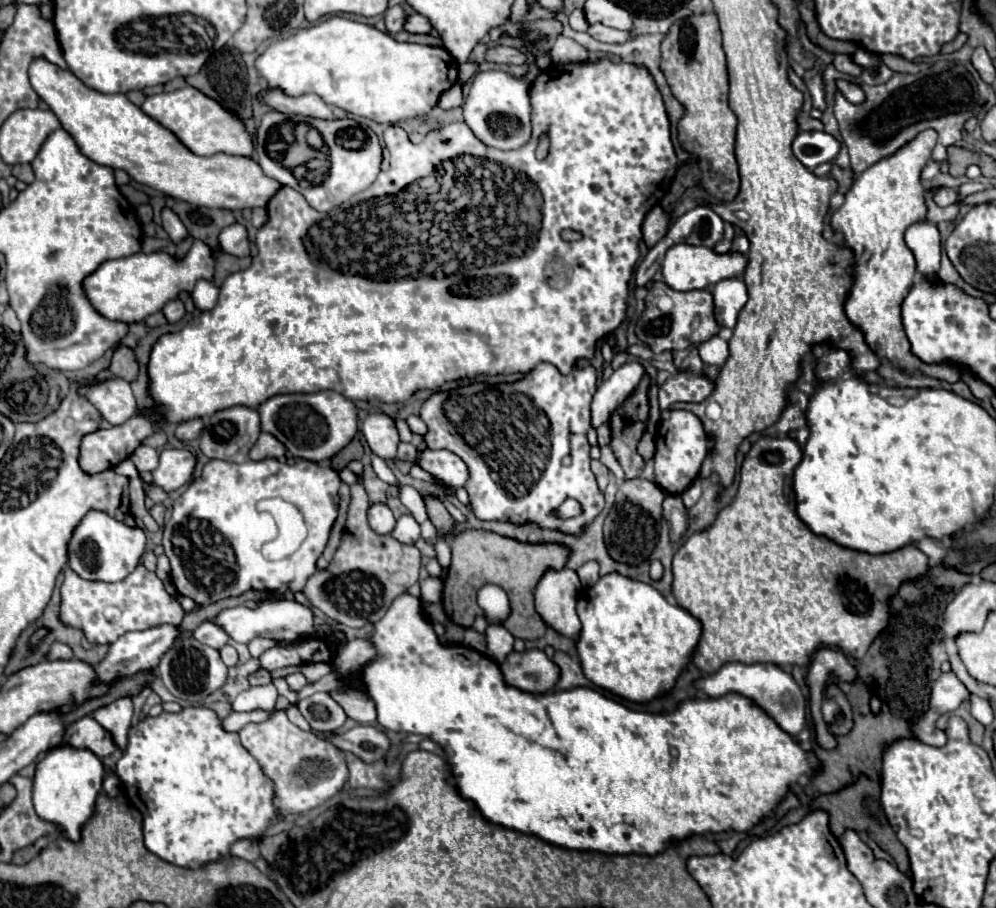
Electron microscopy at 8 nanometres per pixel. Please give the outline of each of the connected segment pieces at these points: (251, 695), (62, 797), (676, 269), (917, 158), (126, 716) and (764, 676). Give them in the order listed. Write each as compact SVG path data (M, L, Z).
M274 684L266 686L252 686L236 696L236 700L230 702L232 710L236 712L248 712L248 710L272 710L274 702L278 698L278 692Z
M70 744L56 746L46 752L46 756L36 764L36 776L34 776L34 806L40 818L54 822L62 834L68 834L68 838L76 840L80 838L80 826L88 820L88 814L92 814L92 806L96 802L96 796L102 788L104 780L104 766L102 760L86 750L86 748L74 748Z
M676 244L668 248L664 260L662 260L662 280L674 288L674 290L700 290L706 286L712 286L724 278L740 276L746 266L746 256L728 252L718 254L714 250L708 250L706 246L690 246L690 244Z
M924 130L920 132L916 138L912 138L910 142L906 142L902 148L898 148L892 156L882 158L880 162L872 164L870 168L866 168L848 188L848 192L844 194L844 204L834 210L832 214L832 228L836 232L844 234L844 242L848 248L854 250L856 254L856 264L854 264L854 284L850 288L850 294L846 298L844 310L846 316L850 318L852 324L856 324L862 332L864 338L868 342L868 346L886 360L892 360L896 366L900 368L916 368L918 372L924 372L932 378L938 380L946 380L946 382L956 382L960 380L960 370L954 364L948 362L940 362L940 364L926 364L922 362L918 356L912 354L910 350L910 342L904 334L904 326L902 326L902 302L908 296L912 282L914 282L914 274L916 274L916 260L912 258L912 250L906 246L904 242L904 232L908 226L926 220L926 202L924 202L924 186L922 186L922 170L928 164L930 156L932 156L932 148L936 146L936 130Z
M124 696L106 704L94 710L92 718L96 718L112 734L116 746L124 750L124 746L128 744L128 730L132 722L132 698Z
M728 662L720 670L716 670L714 674L694 680L694 686L714 698L718 698L720 694L736 692L736 694L752 700L790 736L796 736L806 724L806 698L804 698L802 690L798 688L796 680L792 678L792 674L780 670L776 664L750 664L750 666L746 666L740 662Z

